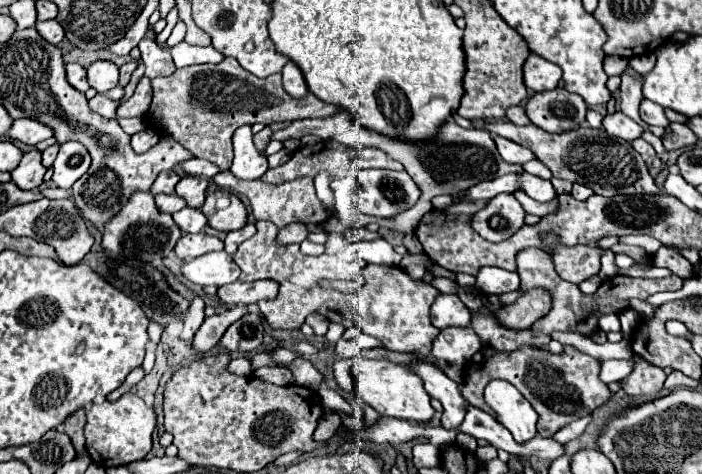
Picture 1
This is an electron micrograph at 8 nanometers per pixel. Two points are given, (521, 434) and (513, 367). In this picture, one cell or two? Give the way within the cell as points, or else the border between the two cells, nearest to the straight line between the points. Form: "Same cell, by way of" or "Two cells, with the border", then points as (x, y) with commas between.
Two cells, with the border (495, 379), (500, 378), (501, 380), (511, 382), (533, 405), (533, 408), (535, 408), (539, 415), (538, 435)

